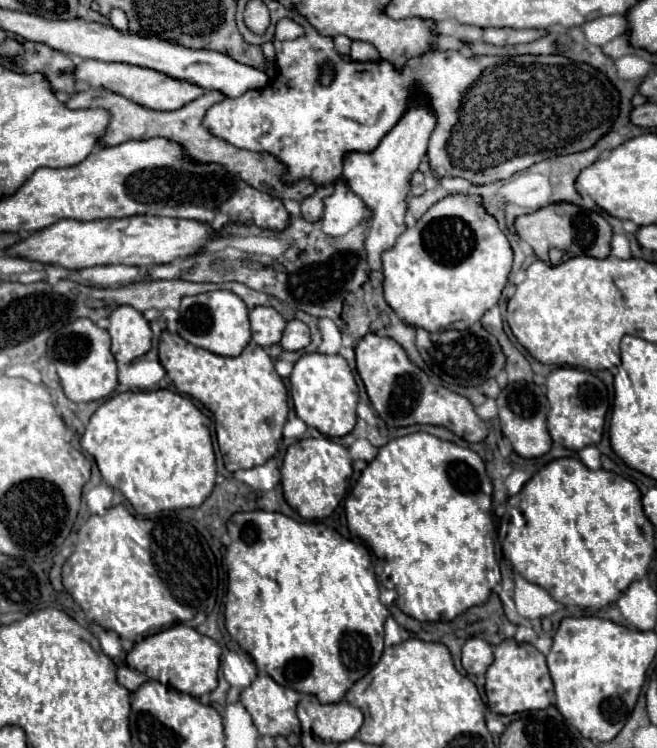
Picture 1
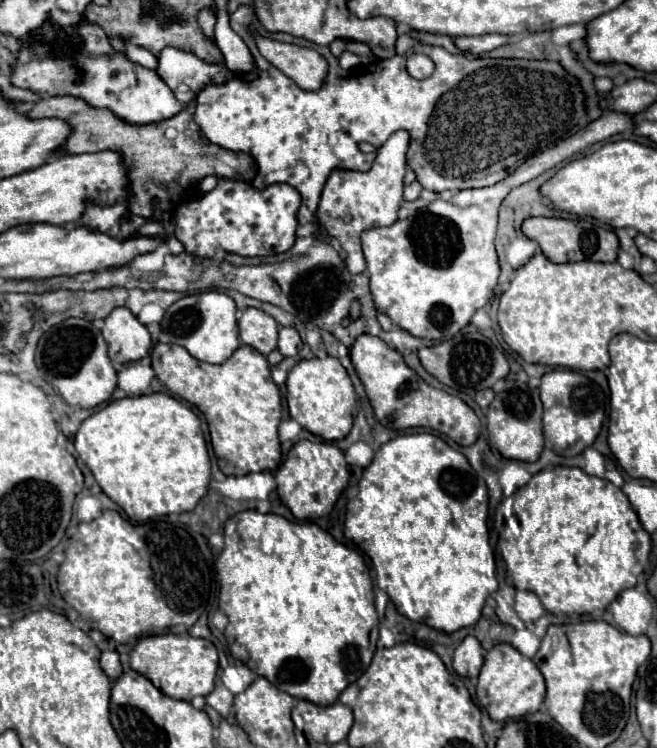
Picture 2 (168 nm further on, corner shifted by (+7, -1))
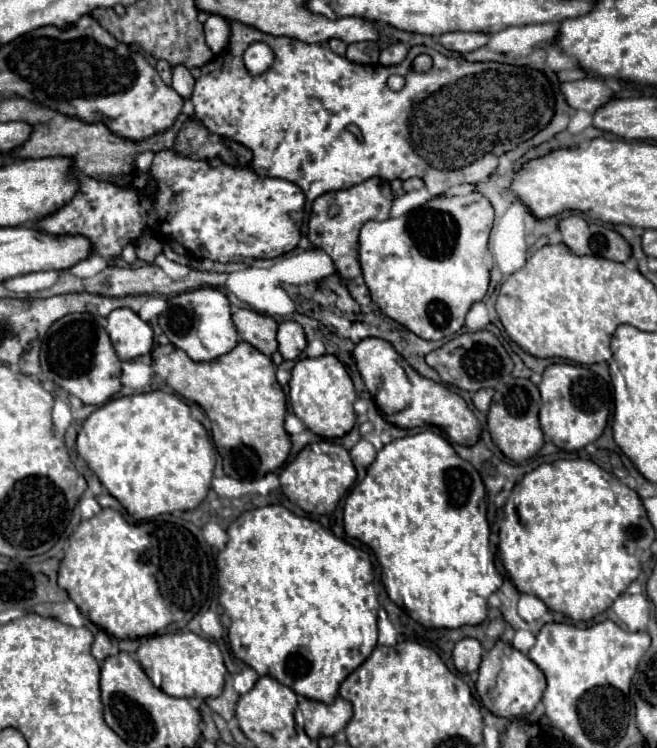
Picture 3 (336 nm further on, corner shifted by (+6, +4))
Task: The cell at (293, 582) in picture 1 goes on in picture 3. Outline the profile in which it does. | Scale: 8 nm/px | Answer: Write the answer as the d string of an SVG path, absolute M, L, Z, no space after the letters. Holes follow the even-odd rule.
M285 506L247 510L227 528L227 534L227 548L217 556L217 584L219 604L231 618L233 654L259 676L273 676L299 696L331 704L341 682L377 646L379 601L369 554L337 538L319 522L295 516Z

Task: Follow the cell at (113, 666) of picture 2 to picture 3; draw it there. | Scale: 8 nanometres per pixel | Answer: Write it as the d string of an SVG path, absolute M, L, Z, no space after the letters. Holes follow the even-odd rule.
M99 630L91 644L91 654L97 658L97 662L103 662L109 656L109 646L111 646L111 638L103 630Z

